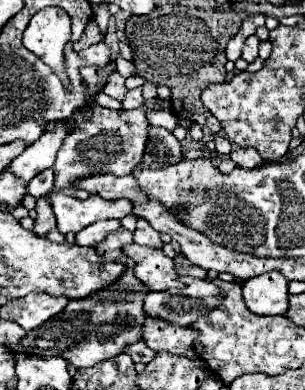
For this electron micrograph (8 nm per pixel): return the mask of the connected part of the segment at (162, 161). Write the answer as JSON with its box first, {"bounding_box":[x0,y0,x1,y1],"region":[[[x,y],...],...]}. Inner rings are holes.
{"bounding_box":[140,127,182,169],"region":[[[152,127],[140,167],[158,169],[158,167],[168,167],[168,165],[180,163],[180,161],[182,161],[182,145],[172,135],[172,131],[166,131],[162,127]]]}

